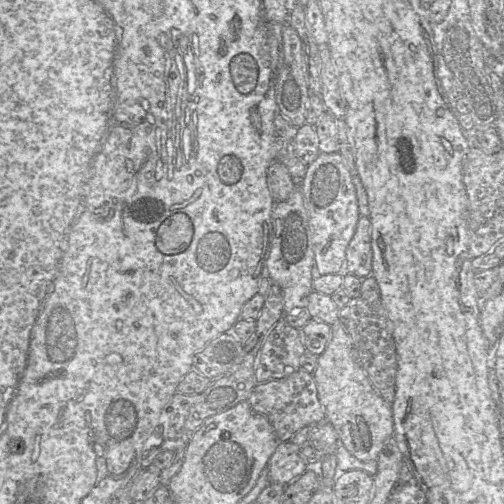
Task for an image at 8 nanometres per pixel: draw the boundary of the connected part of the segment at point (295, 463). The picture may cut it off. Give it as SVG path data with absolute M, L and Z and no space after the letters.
M287 441L278 443L267 469L270 483L287 486L308 470L308 465L300 456L295 444Z

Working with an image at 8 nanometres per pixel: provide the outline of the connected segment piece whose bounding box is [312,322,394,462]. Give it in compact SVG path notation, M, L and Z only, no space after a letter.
M342 322L333 324L331 332L331 338L324 352L318 356L317 368L312 374L318 399L327 421L339 436L340 444L362 462L375 461L393 435L392 406L374 389Z

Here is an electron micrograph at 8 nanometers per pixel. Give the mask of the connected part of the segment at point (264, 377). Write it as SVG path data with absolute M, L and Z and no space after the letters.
M281 318L268 333L256 359L257 383L279 380L299 370L305 351L301 330Z

